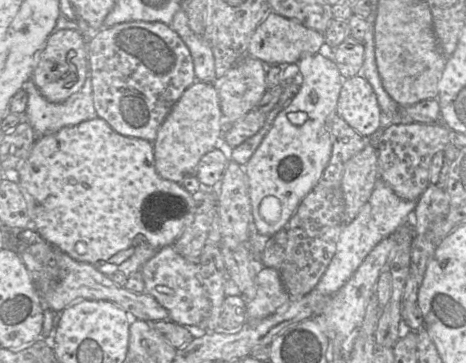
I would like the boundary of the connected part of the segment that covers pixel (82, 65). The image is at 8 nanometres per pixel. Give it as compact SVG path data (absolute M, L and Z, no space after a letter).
M77 30L54 31L36 59L31 76L41 95L51 103L62 103L81 90L88 74L87 41Z

